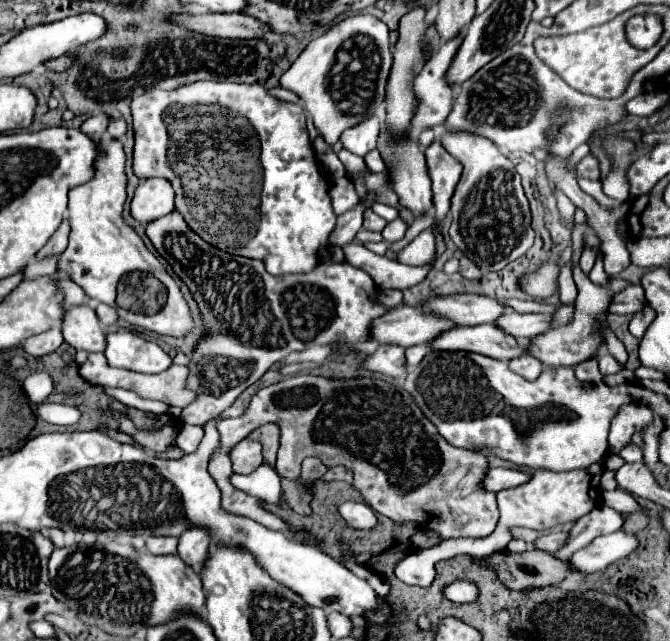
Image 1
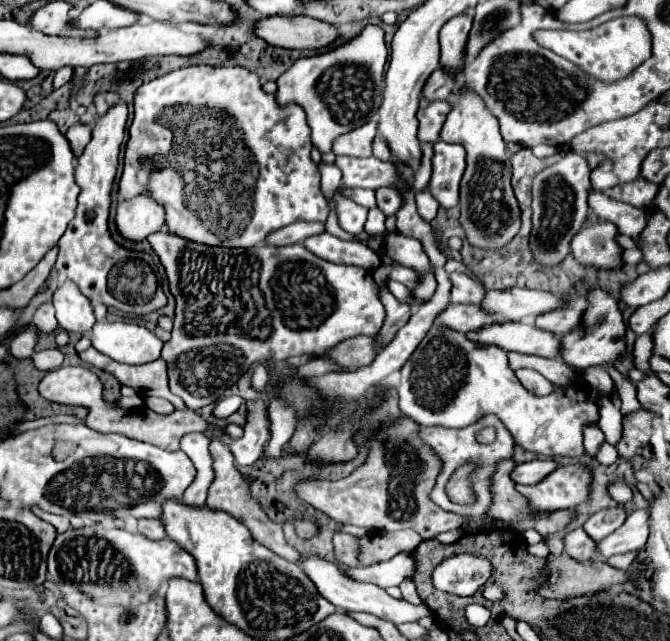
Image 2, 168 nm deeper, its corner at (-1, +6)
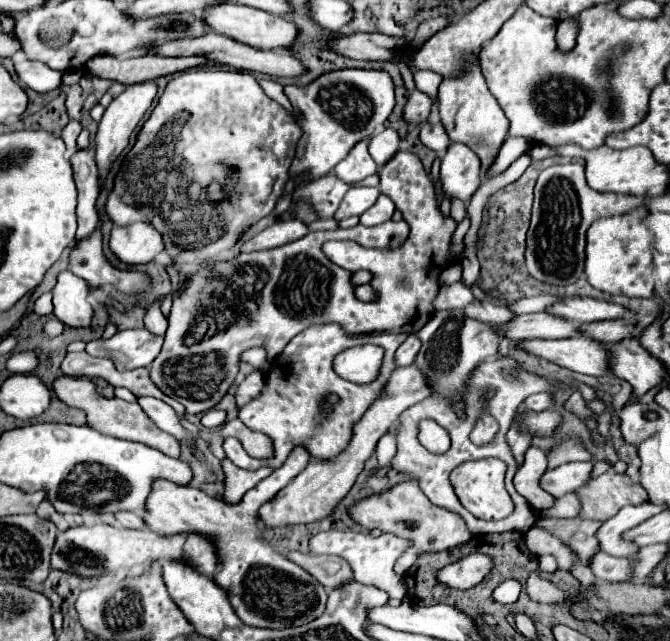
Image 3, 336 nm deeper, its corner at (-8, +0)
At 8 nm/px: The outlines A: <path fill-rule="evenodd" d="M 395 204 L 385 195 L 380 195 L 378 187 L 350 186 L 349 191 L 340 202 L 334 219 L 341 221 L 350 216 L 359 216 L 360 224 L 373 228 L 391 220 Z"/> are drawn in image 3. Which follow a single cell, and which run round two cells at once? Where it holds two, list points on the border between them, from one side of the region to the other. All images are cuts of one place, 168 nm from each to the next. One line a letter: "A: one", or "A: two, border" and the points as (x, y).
A: two, border (380, 195), (370, 207), (360, 217)

